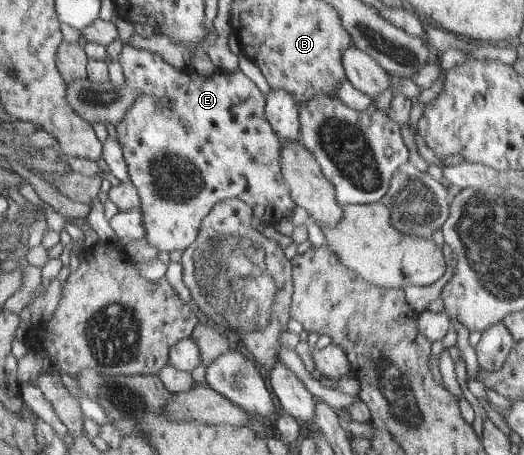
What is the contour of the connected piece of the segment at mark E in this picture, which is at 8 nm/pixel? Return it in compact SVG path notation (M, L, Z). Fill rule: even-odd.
M129 44L123 46L119 60L121 62L124 73L126 74L126 81L131 85L137 86L139 90L139 97L137 101L131 105L128 115L125 115L123 122L117 126L116 137L123 147L124 157L128 163L128 170L130 173L128 182L137 189L139 201L141 201L141 215L145 215L145 233L147 237L145 242L153 245L161 251L171 252L177 249L187 249L189 245L193 245L193 241L197 239L197 235L201 235L200 229L204 219L211 213L215 205L223 200L229 198L239 198L245 203L248 203L255 211L255 217L263 219L263 221L273 221L279 223L284 218L293 215L297 202L293 200L291 195L290 185L285 180L283 175L283 166L281 161L281 149L283 149L282 138L276 133L274 126L271 125L269 119L266 117L267 109L267 95L253 84L253 79L249 79L245 73L238 70L233 72L222 72L217 70L212 76L203 76L198 74L189 75L181 68L177 68L170 63L167 63L159 53L154 53L153 50L132 47ZM163 99L171 99L173 101L173 110L163 112L159 111L159 101Z

